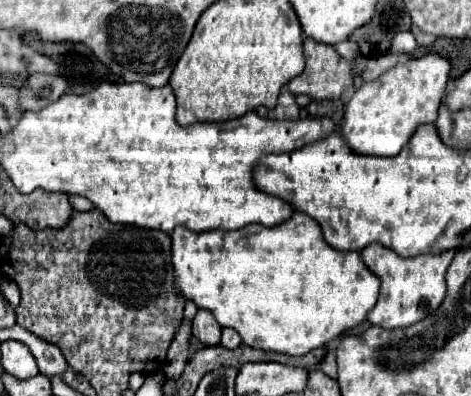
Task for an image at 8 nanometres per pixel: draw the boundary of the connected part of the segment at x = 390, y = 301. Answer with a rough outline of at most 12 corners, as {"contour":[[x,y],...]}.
{"contour":[[370,244],[362,262],[380,278],[368,322],[406,328],[446,294],[454,252],[402,258]]}

